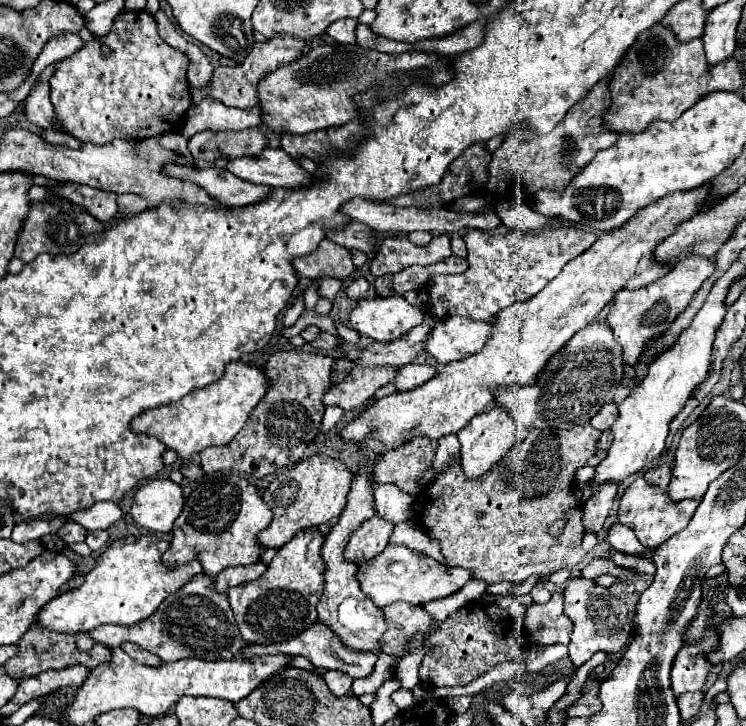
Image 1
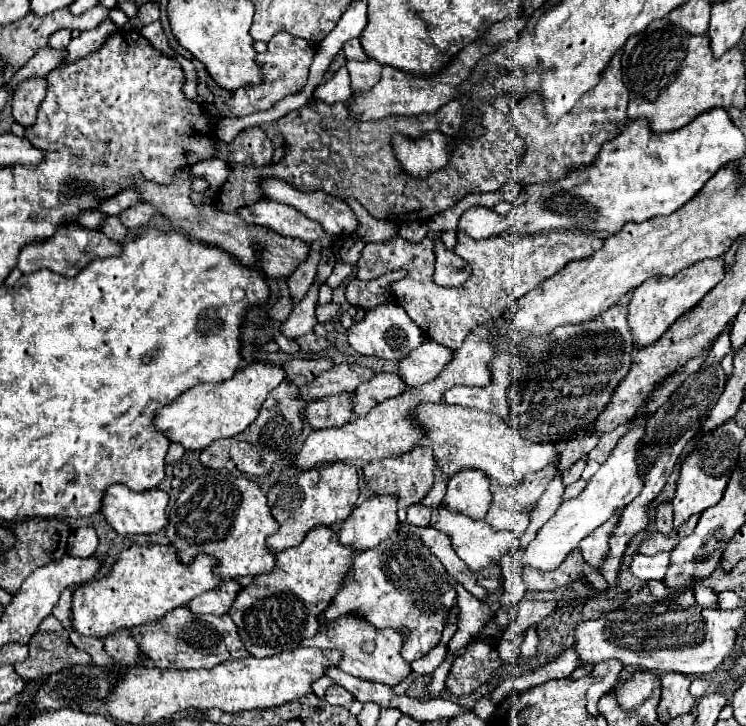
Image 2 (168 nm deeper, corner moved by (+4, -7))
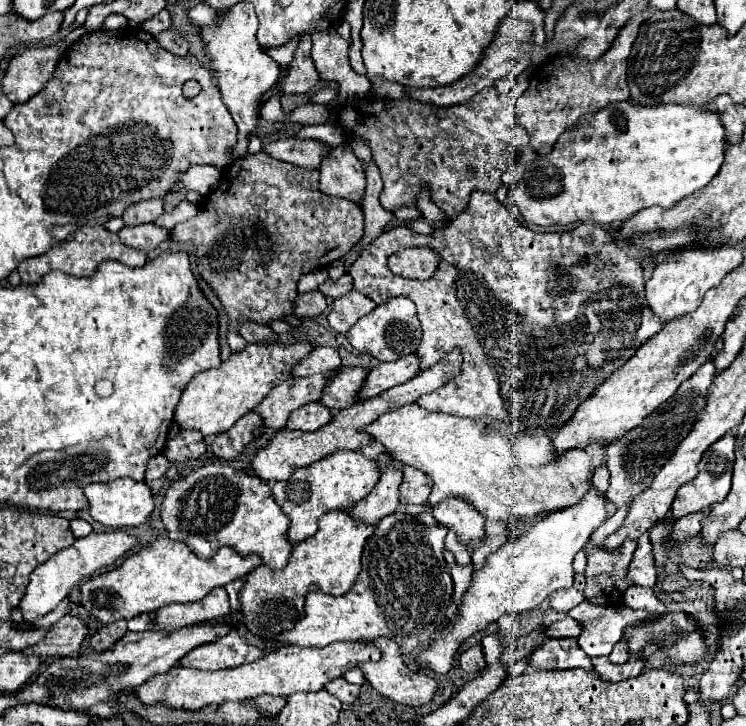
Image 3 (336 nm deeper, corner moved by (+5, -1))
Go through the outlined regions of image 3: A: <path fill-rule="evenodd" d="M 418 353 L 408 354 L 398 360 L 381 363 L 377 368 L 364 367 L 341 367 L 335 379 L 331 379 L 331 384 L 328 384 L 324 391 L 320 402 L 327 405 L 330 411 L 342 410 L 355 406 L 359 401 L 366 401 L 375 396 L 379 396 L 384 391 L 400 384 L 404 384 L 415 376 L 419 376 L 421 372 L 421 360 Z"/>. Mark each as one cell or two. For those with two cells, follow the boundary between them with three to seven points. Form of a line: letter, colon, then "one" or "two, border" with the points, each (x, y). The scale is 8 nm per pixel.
A: two, border (371, 369), (364, 385), (359, 390), (360, 400)

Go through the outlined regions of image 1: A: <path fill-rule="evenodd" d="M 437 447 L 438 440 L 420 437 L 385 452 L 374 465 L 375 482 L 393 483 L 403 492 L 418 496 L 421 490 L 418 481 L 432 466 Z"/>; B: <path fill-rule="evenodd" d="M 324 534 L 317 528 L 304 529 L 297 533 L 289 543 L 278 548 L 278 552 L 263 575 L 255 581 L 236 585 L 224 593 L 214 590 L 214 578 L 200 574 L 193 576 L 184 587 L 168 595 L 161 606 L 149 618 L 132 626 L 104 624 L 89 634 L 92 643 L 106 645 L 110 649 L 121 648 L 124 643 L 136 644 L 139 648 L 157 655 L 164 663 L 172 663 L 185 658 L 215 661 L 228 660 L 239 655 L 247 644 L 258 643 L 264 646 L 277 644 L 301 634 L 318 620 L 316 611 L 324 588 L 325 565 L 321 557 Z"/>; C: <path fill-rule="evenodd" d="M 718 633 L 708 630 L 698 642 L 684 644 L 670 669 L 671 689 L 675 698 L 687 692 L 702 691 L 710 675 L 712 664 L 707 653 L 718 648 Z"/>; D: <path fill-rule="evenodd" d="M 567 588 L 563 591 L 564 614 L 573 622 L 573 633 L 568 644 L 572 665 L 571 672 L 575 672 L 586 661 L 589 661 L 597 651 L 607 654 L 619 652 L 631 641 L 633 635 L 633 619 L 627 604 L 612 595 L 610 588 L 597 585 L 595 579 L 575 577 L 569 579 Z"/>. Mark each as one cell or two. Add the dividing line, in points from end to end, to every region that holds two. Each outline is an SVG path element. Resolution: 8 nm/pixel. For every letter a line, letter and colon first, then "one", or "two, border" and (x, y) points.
A: one
B: two, border (226, 591), (236, 627), (248, 643)
C: one
D: one

